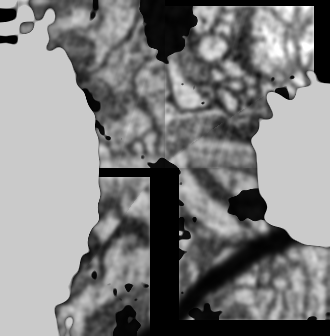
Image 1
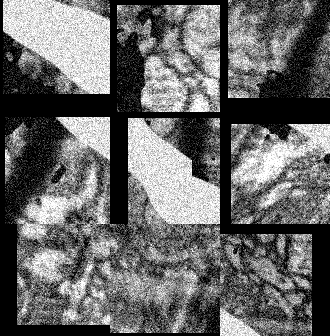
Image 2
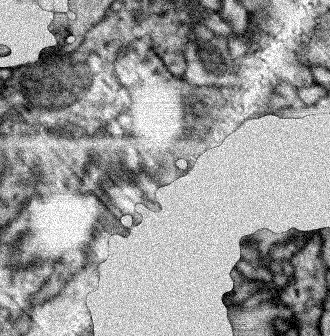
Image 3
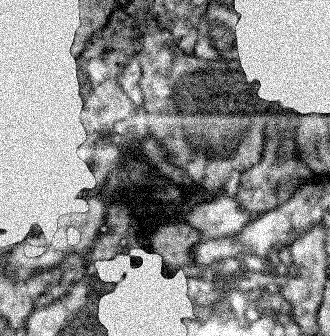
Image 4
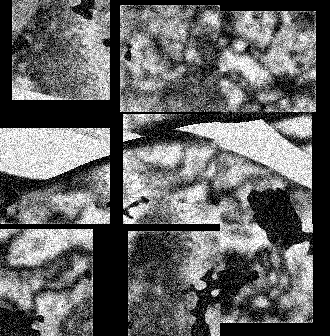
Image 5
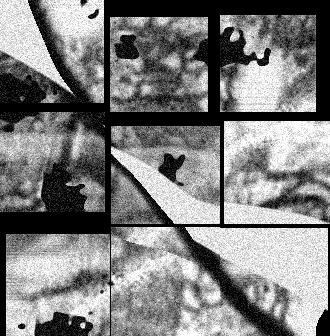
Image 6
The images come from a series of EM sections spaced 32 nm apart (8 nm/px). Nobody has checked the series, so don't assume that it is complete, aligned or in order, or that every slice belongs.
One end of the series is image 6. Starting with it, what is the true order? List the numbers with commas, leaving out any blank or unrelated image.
6, 5, 4, 3, 2, 1

